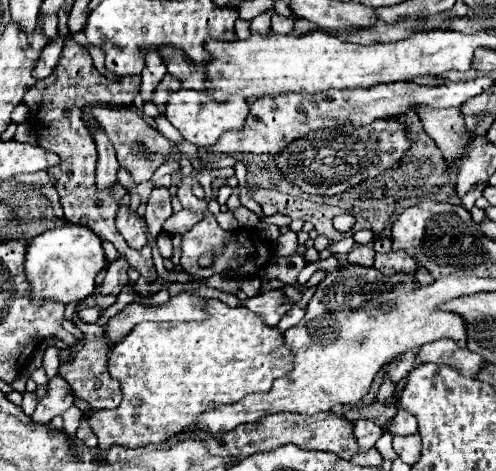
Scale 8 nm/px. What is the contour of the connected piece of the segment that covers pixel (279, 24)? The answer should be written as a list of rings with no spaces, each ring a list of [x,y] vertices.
[[[280,14],[272,16],[272,32],[290,32],[294,28],[294,20],[292,18],[284,18]]]

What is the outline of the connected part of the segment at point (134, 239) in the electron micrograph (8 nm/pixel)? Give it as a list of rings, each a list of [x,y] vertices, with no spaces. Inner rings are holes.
[[[120,208],[116,214],[116,228],[124,236],[124,240],[130,248],[142,248],[148,244],[148,240],[144,236],[142,216],[138,212],[132,212],[130,208]]]

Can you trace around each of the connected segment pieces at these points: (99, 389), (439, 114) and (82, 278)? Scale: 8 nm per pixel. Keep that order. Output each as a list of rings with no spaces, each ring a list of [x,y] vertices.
[[[78,320],[76,324],[84,338],[86,338],[86,344],[80,352],[68,352],[68,350],[62,350],[60,358],[72,358],[68,364],[60,366],[58,374],[70,384],[74,396],[82,396],[82,400],[86,400],[94,410],[102,410],[102,408],[116,408],[122,400],[122,394],[120,394],[120,384],[116,380],[110,378],[108,374],[108,368],[106,368],[106,360],[108,360],[108,352],[106,352],[106,344],[102,344],[102,328],[104,326],[98,326],[98,324],[84,324]]]
[[[418,106],[416,114],[420,116],[424,130],[432,140],[436,140],[438,148],[446,156],[446,160],[460,160],[470,144],[470,136],[462,132],[462,114],[460,108],[432,108]]]
[[[68,224],[64,228],[48,230],[30,240],[24,272],[30,286],[28,298],[32,302],[80,302],[94,292],[94,278],[106,262],[100,238],[86,226]]]

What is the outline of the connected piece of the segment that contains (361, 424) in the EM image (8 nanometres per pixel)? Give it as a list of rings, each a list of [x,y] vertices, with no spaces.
[[[358,420],[354,422],[354,436],[358,440],[358,446],[360,446],[360,452],[366,452],[370,450],[376,440],[382,436],[382,428],[376,426],[374,422],[370,420]]]

